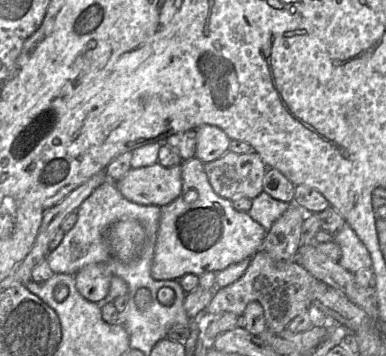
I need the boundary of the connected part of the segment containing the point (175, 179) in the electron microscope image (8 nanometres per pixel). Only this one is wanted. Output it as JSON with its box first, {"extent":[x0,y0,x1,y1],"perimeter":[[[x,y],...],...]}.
{"extent":[114,162,182,208],"perimeter":[[[156,162],[151,166],[131,168],[120,180],[114,182],[127,200],[136,204],[157,205],[162,208],[174,201],[182,192],[182,166],[164,167]]]}

